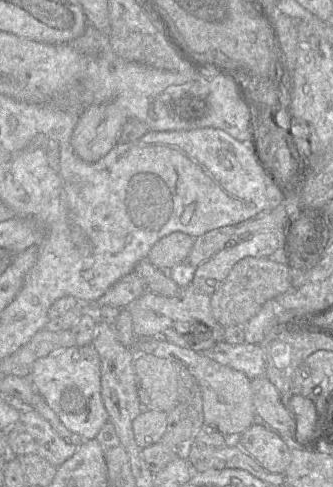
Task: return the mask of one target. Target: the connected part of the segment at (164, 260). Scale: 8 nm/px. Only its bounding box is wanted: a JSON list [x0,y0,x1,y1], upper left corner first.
[148,232,195,270]

